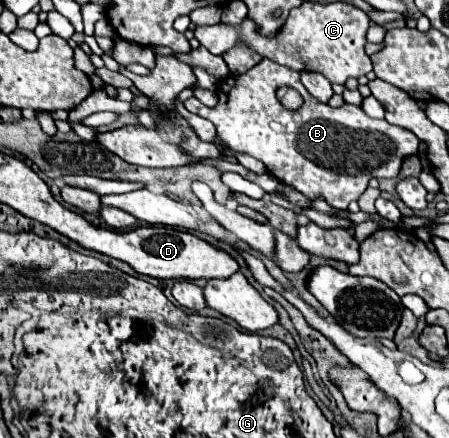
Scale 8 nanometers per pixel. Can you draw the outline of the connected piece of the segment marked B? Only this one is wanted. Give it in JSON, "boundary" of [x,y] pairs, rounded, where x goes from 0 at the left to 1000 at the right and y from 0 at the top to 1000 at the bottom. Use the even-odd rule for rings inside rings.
{"boundary":[[[584,137],[548,169],[508,174],[486,192],[481,219],[486,237],[477,247],[454,242],[432,219],[419,224],[410,242],[468,274],[481,288],[486,315],[512,342],[575,361],[628,420],[650,425],[686,452],[717,443],[744,475],[766,479],[784,457],[797,457],[824,406],[882,406],[895,365],[931,347],[931,315],[904,292],[820,269],[811,251],[788,237],[739,247],[708,233],[673,196],[664,164],[606,137]],[[624,196],[646,196],[668,210],[677,224],[668,251],[637,251],[619,233],[615,205]],[[793,329],[806,329],[802,374],[793,374]]]}

